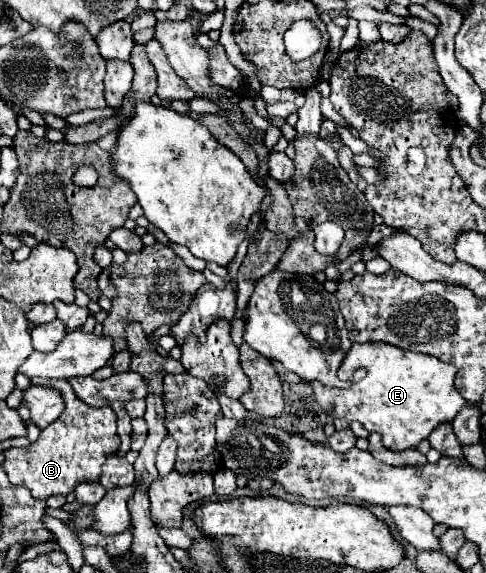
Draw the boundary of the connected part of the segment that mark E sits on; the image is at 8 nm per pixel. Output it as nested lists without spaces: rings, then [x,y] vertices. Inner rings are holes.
[[[370,342],[370,344],[352,344],[350,352],[346,352],[346,360],[342,360],[342,368],[338,368],[338,376],[342,380],[352,380],[350,388],[326,388],[318,382],[310,382],[310,386],[314,390],[316,402],[322,406],[322,410],[328,416],[344,418],[348,422],[358,420],[368,432],[378,432],[386,448],[404,450],[410,446],[418,446],[418,442],[428,438],[430,432],[440,422],[454,420],[454,416],[468,404],[454,388],[454,374],[456,374],[456,368],[452,364],[440,362],[434,356],[404,352],[402,348],[392,344]]]

